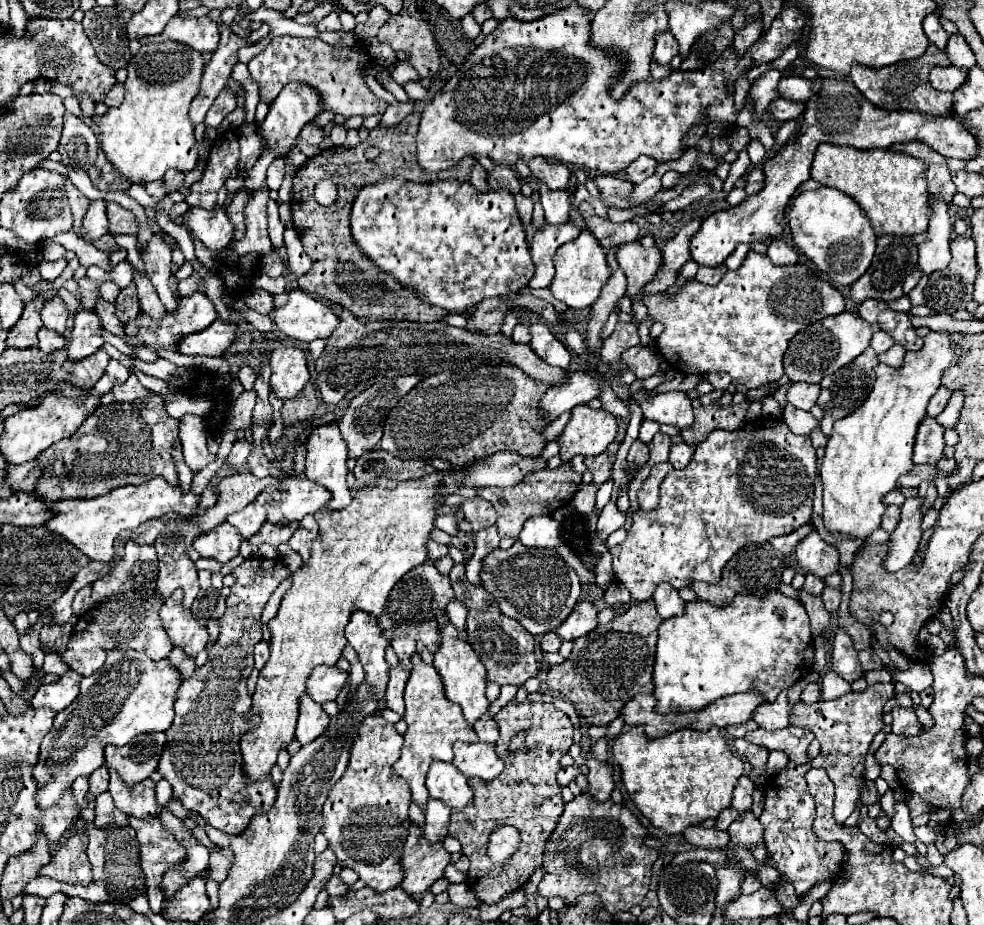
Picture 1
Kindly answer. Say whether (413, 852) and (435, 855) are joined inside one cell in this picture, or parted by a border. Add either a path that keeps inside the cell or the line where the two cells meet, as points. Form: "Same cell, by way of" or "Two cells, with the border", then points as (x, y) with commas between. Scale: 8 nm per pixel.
Same cell, by way of (424, 851)

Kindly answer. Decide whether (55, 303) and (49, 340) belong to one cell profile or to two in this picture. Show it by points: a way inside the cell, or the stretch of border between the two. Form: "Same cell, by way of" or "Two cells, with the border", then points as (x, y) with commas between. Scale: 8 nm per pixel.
Two cells, with the border (43, 325), (45, 327), (48, 327), (50, 330), (55, 330), (56, 332), (58, 332), (58, 334), (64, 335)

